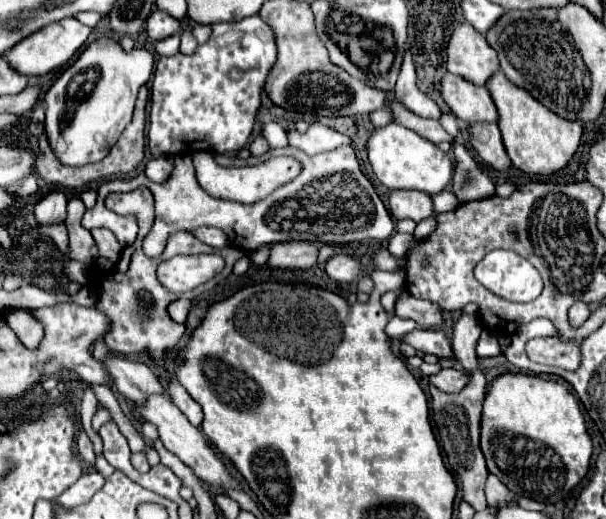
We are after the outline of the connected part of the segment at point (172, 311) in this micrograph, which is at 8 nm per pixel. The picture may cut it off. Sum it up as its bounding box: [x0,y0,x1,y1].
[167,299,191,323]

